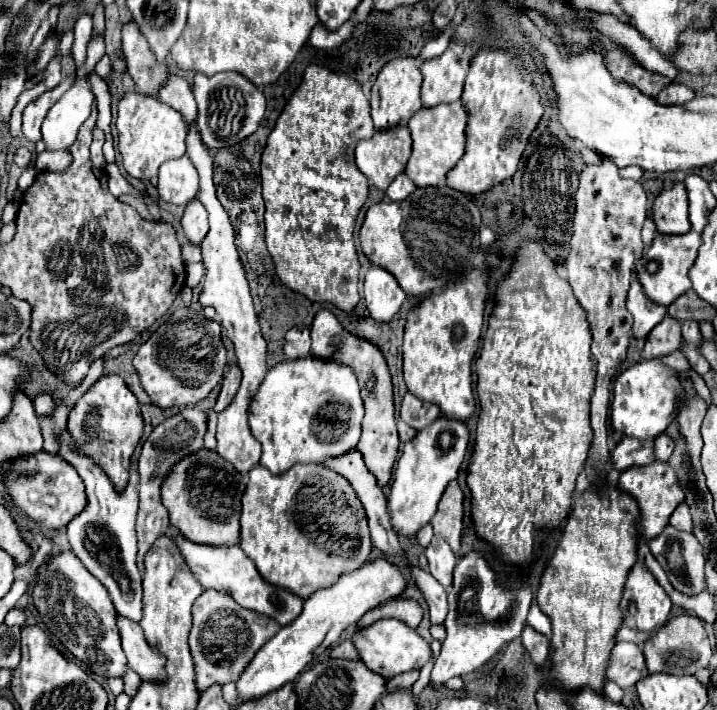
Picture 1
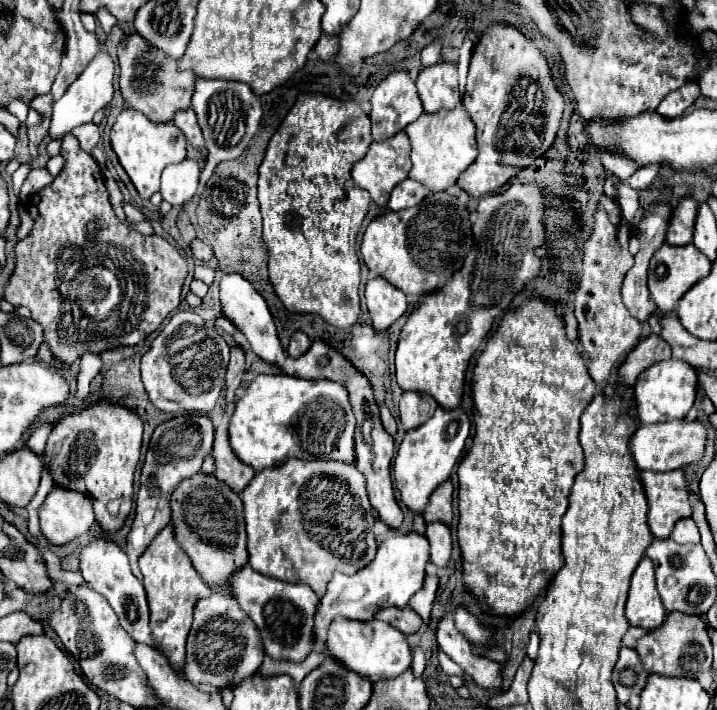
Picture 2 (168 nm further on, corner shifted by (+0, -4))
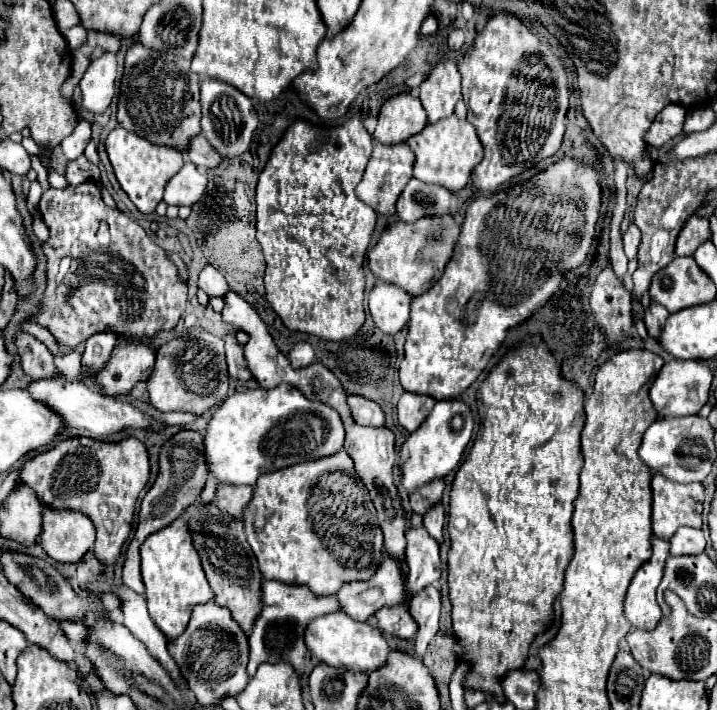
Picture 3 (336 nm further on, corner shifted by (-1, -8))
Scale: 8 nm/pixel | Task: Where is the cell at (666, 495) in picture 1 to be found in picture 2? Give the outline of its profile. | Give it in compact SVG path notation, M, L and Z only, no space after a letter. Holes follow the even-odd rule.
M673 470L673 472L641 472L641 482L647 494L649 502L649 528L655 538L669 538L673 526L681 518L691 518L691 504L689 504L689 490L687 490L687 478L685 472Z

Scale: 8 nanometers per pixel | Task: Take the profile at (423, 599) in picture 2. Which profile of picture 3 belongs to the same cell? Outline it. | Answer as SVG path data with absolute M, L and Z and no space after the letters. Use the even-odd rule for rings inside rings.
M436 586L424 588L420 594L416 594L408 602L408 608L410 608L410 614L414 616L414 620L418 622L414 652L416 652L416 656L422 656L430 644L430 638L434 638L438 632L440 608L442 608L438 588Z

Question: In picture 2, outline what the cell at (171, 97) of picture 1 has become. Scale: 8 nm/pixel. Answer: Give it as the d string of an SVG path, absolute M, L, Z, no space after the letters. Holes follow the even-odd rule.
M191 108L185 110L185 112L181 112L181 114L177 114L177 118L173 122L185 134L187 142L193 148L197 148L197 150L203 150L205 148L205 142L203 142L203 136L201 136L201 128L199 128L197 118L195 118L195 114L193 114Z

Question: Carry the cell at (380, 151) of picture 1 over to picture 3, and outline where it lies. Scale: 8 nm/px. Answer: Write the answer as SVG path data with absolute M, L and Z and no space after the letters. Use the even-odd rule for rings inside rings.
M406 142L392 144L392 146L376 144L372 158L366 166L364 178L356 186L356 196L362 202L366 202L368 206L372 206L378 214L392 214L396 198L400 196L400 192L404 190L404 186L412 178L412 164L414 164L414 152L410 150L410 146Z

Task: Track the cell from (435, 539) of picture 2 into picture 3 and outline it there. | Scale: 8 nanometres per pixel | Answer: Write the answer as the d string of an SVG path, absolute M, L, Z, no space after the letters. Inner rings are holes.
M436 504L436 506L424 516L424 528L428 530L428 534L430 534L434 540L444 542L444 524L446 524L444 508L442 508L442 504Z

